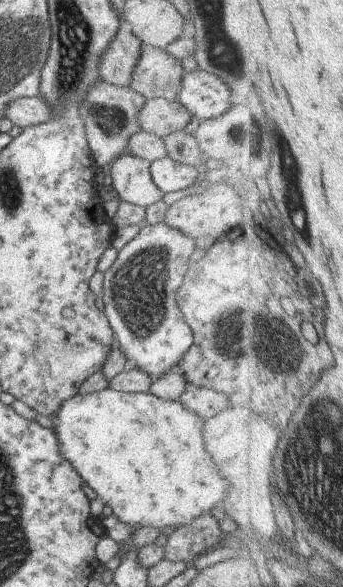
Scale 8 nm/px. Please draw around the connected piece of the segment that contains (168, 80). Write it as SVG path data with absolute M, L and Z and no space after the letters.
M140 42L129 86L146 100L164 98L172 102L178 95L183 70L180 60L166 50Z

